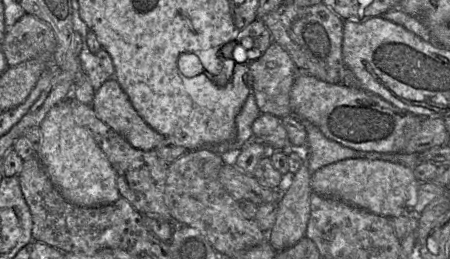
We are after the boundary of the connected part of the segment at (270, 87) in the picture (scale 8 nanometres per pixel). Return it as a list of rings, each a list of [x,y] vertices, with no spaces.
[[[272,43],[260,58],[249,62],[248,69],[260,112],[279,118],[293,115],[290,93],[300,71],[290,54],[278,43]]]

